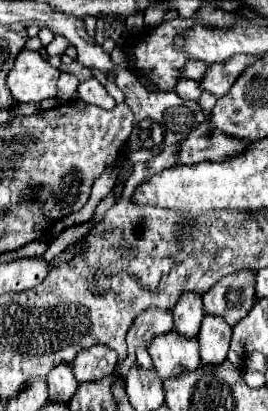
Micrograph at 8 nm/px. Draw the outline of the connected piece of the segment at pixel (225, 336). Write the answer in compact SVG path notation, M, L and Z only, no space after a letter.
M205 316L197 340L201 344L201 360L205 364L221 364L227 358L231 328L219 316Z

